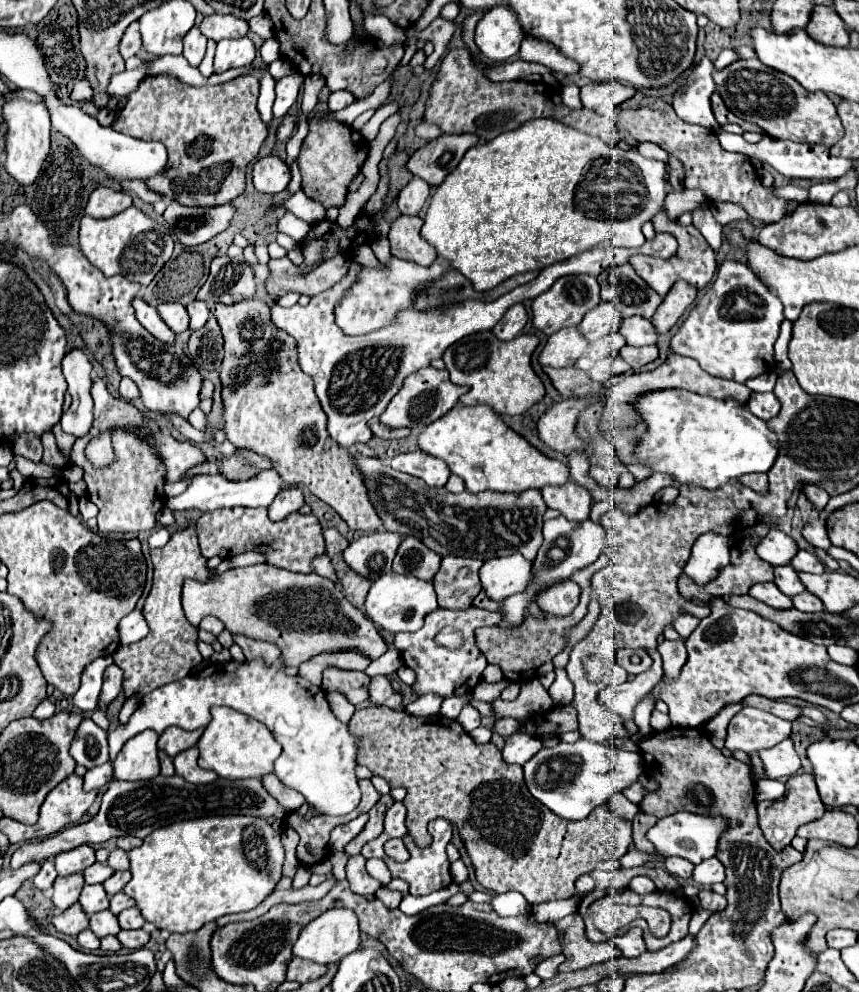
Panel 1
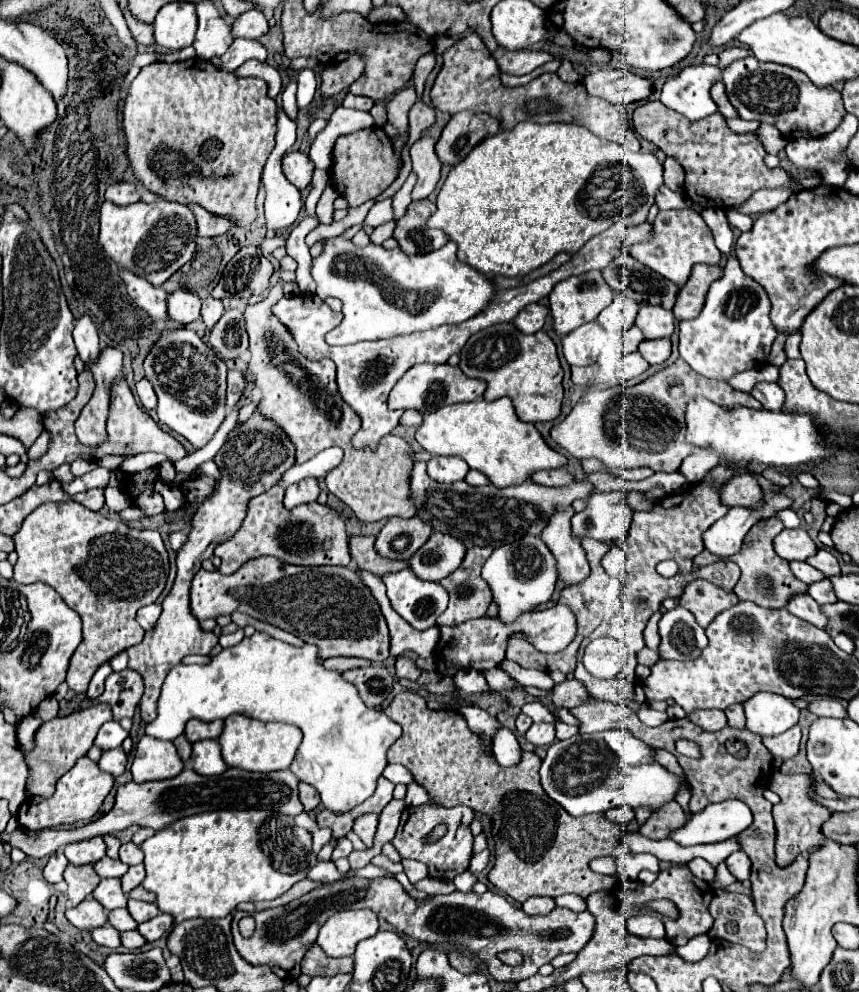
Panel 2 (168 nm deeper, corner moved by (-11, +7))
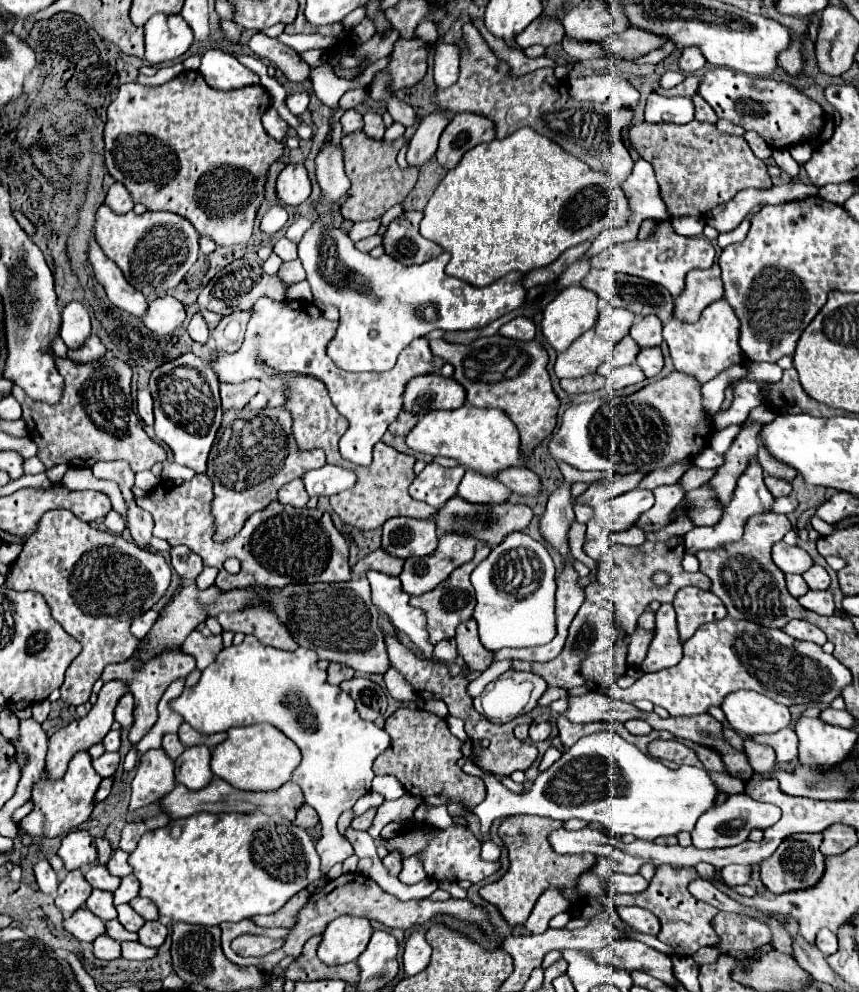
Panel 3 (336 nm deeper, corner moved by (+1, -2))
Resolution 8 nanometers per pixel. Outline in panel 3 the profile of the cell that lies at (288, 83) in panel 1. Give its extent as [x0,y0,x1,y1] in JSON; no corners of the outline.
[284,93,310,117]

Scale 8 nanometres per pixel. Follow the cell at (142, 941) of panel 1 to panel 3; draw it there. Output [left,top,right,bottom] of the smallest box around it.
[138,921,168,947]

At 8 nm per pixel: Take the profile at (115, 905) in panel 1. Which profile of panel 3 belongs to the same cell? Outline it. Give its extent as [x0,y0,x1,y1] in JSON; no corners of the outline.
[130,897,160,921]

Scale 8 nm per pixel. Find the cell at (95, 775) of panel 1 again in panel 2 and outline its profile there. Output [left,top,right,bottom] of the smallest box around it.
[98,748,126,776]

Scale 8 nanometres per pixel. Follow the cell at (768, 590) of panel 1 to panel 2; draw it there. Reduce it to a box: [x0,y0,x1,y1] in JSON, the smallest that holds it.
[786,594,826,628]

